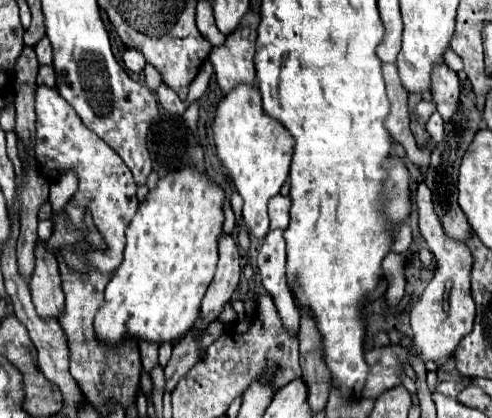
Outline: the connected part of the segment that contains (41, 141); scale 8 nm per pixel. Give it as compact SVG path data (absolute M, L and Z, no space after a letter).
M37 87L35 91L35 113L37 113L37 161L41 167L41 173L47 181L61 179L69 169L75 169L79 175L79 189L65 207L67 215L73 223L81 225L81 217L85 209L91 211L93 223L99 229L101 237L107 243L107 249L97 253L87 253L85 259L79 253L71 253L71 249L65 249L65 259L71 267L83 269L83 263L101 269L103 273L113 273L121 261L123 261L123 249L125 249L125 227L127 221L133 217L133 213L139 207L139 201L135 197L135 181L123 159L105 143L101 141L91 129L87 129L81 121L81 117L73 111L73 107L61 97L61 93L55 87Z

